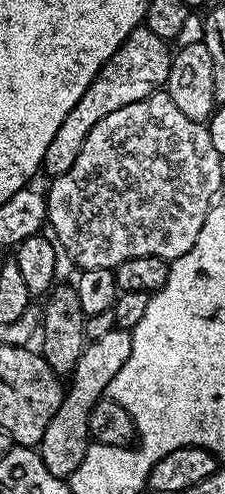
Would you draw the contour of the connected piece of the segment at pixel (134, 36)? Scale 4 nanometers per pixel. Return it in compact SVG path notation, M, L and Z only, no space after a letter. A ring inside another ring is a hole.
M142 24L131 32L131 36L127 36L127 40L123 40L121 46L114 49L111 60L107 60L103 64L103 68L97 71L95 80L90 82L87 92L81 94L79 104L75 104L75 108L71 108L71 112L67 112L67 120L63 120L63 124L59 124L59 132L55 132L51 144L47 144L47 152L43 156L41 164L44 173L49 173L50 179L67 172L67 168L71 168L71 164L75 164L75 156L79 156L79 148L83 148L83 140L87 140L87 132L91 132L91 128L95 128L95 124L99 124L99 120L103 120L103 116L111 116L111 112L119 112L119 108L127 108L127 104L135 104L139 100L151 96L168 83L171 61L169 46L170 43L166 39L155 36L155 32L151 32Z

